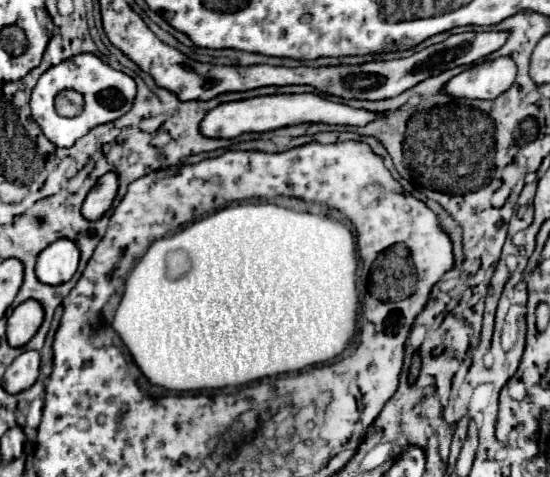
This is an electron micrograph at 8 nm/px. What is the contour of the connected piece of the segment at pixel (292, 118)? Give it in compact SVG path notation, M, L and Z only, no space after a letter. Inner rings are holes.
M274 94L274 96L256 96L238 102L226 102L216 106L202 120L202 134L208 138L236 138L246 132L272 132L286 126L300 124L336 124L336 126L366 126L374 118L382 116L380 112L370 112L364 108L350 108L346 104L330 102L316 94Z

